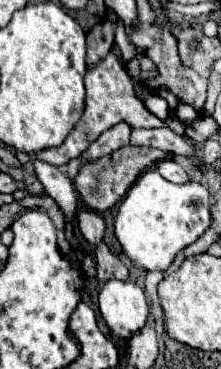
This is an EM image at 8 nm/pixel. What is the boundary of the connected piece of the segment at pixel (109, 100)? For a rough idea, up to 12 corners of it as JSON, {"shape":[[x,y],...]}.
{"shape":[[115,54],[85,74],[85,112],[61,146],[37,152],[57,168],[77,158],[101,132],[185,124],[159,120],[135,96]]}

